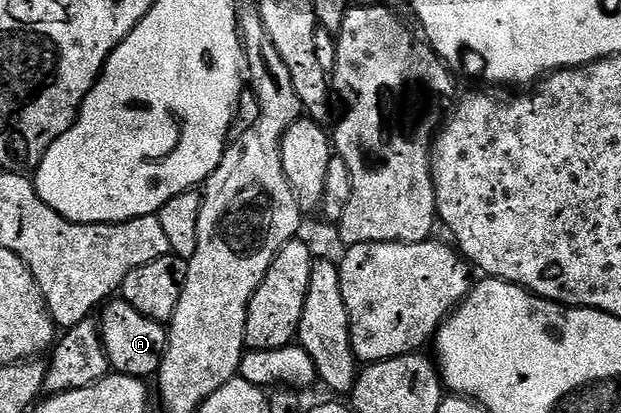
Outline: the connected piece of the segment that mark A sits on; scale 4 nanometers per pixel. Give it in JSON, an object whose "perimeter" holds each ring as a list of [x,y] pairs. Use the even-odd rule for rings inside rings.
{"perimeter":[[[110,300],[100,307],[99,329],[101,343],[105,346],[105,354],[109,358],[110,367],[116,373],[126,374],[132,378],[149,380],[161,368],[165,355],[165,346],[169,343],[169,335],[162,323],[143,316],[131,304],[123,300]]]}

